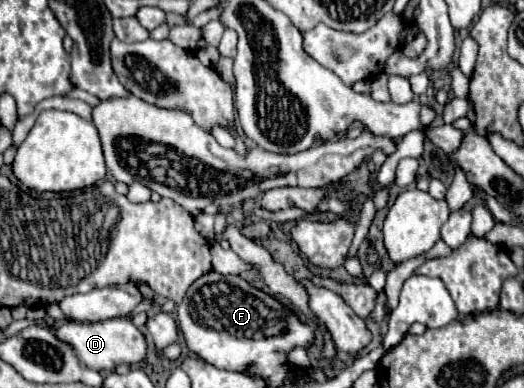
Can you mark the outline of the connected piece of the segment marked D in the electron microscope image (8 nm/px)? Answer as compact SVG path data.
M127 317L99 321L99 323L63 321L61 325L57 325L55 335L59 337L59 341L71 345L75 357L83 367L89 367L95 371L115 371L115 367L121 363L127 363L127 365L139 363L145 357L145 349L147 349L145 337Z

